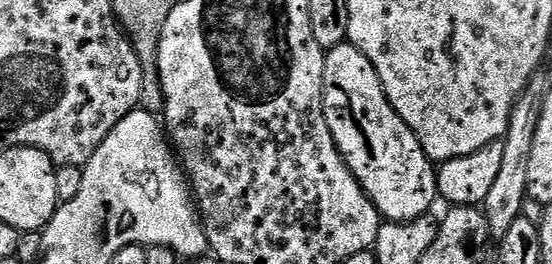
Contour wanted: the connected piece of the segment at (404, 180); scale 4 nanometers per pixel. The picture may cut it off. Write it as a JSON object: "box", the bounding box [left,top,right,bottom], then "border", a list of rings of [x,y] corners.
{"box":[322,43,439,222],"border":[[[349,43],[326,50],[322,102],[336,147],[342,153],[342,158],[346,160],[346,166],[350,168],[352,175],[370,196],[370,201],[377,207],[379,214],[386,221],[397,222],[415,221],[427,216],[434,201],[439,200],[435,162],[426,154],[424,147],[418,142],[418,136],[410,130],[408,123],[404,123],[404,119],[400,119],[400,115],[392,107],[380,83],[380,75],[376,75],[376,67],[372,67],[364,51]]]}

